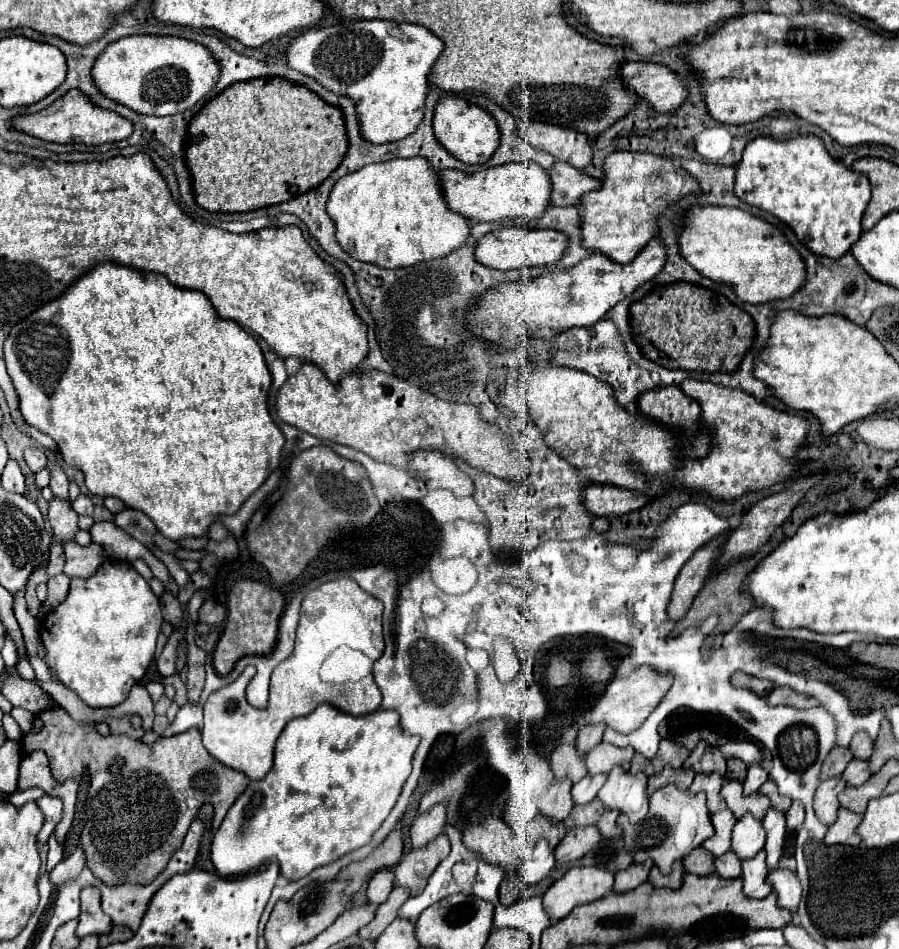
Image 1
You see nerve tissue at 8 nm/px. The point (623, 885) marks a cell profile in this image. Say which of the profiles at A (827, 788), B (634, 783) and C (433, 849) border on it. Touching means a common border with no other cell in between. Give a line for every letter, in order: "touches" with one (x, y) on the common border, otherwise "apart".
A: apart
B: apart
C: apart

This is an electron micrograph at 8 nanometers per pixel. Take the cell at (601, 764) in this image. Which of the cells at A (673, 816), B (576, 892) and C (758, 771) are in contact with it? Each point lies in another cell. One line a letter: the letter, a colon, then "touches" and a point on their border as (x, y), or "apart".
A: apart
B: apart
C: apart

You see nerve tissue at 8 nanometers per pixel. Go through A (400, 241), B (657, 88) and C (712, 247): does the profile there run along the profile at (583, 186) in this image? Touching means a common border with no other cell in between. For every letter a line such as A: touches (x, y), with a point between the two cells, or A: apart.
A: apart
B: apart
C: apart

